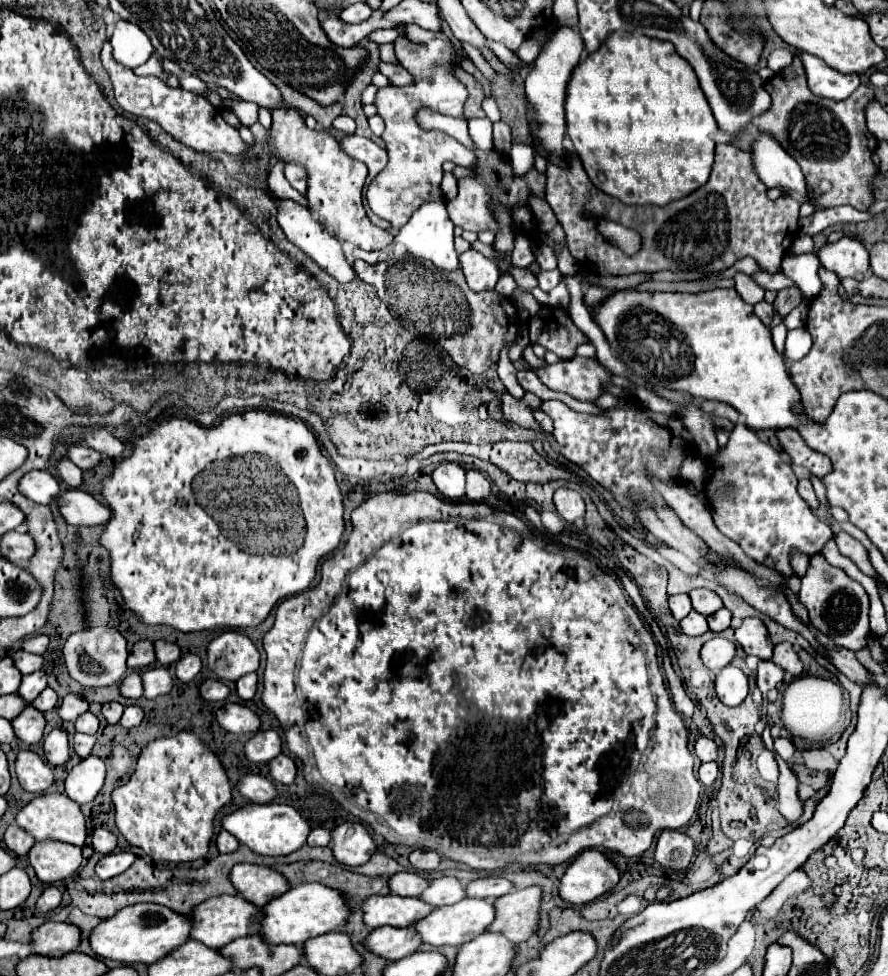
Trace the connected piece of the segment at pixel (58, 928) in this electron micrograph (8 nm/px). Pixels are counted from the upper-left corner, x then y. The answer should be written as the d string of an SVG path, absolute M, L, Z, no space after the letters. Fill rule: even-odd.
M47 921L31 931L31 953L45 957L63 957L79 947L81 931L71 923Z

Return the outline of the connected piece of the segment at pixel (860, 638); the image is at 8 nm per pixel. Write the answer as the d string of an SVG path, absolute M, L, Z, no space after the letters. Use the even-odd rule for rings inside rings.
M821 553L809 559L807 573L801 577L799 601L807 607L811 623L827 633L837 645L843 645L851 651L859 651L867 645L869 637L869 597L865 589L847 577L841 569L829 565Z

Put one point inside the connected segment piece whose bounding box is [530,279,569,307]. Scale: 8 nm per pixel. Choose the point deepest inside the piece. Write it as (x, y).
(558, 296)

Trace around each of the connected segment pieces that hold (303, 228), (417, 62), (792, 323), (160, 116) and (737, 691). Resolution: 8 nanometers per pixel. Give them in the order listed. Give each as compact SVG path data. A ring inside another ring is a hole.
M279 199L277 201L277 223L279 223L279 227L283 229L283 233L287 235L287 239L291 243L295 243L303 253L307 253L321 269L325 269L339 283L351 283L351 281L357 279L357 273L347 263L347 259L345 259L345 255L341 251L339 241L335 237L331 237L325 231L325 227L311 217L311 211L305 205L299 205L299 203L291 201L291 199Z
M405 25L407 31L421 31L419 37L399 37L395 41L395 55L399 63L415 77L415 83L409 87L383 87L377 93L375 105L379 115L385 119L385 131L381 139L385 141L389 163L379 177L367 189L367 201L375 215L387 219L393 229L401 229L411 213L429 199L443 199L441 193L441 177L443 177L443 161L453 161L461 167L473 167L477 157L471 155L459 141L441 131L425 131L417 123L417 113L427 107L435 113L445 113L451 117L463 117L463 101L467 101L467 89L451 77L453 61L453 45L441 31L425 31L417 25Z
M803 297L801 305L797 305L797 307L795 307L787 317L785 317L785 327L787 327L787 331L805 325L805 317L807 317L807 309L809 309L811 301L813 301L813 297L809 297L809 299Z
M109 43L103 45L101 61L103 61L103 65L109 71L109 77L113 81L115 99L127 113L157 121L169 135L173 135L177 141L185 143L187 147L191 147L195 151L201 151L201 153L221 151L221 153L237 155L237 157L247 155L249 147L241 139L239 131L229 127L223 121L221 113L215 107L211 107L203 97L199 97L195 93L189 93L185 89L171 89L165 83L161 83L157 77L139 77L139 75L135 75L133 69L123 67L113 59Z
M727 665L715 677L715 691L717 691L717 697L723 705L737 707L743 703L743 699L749 693L747 675L739 667Z

